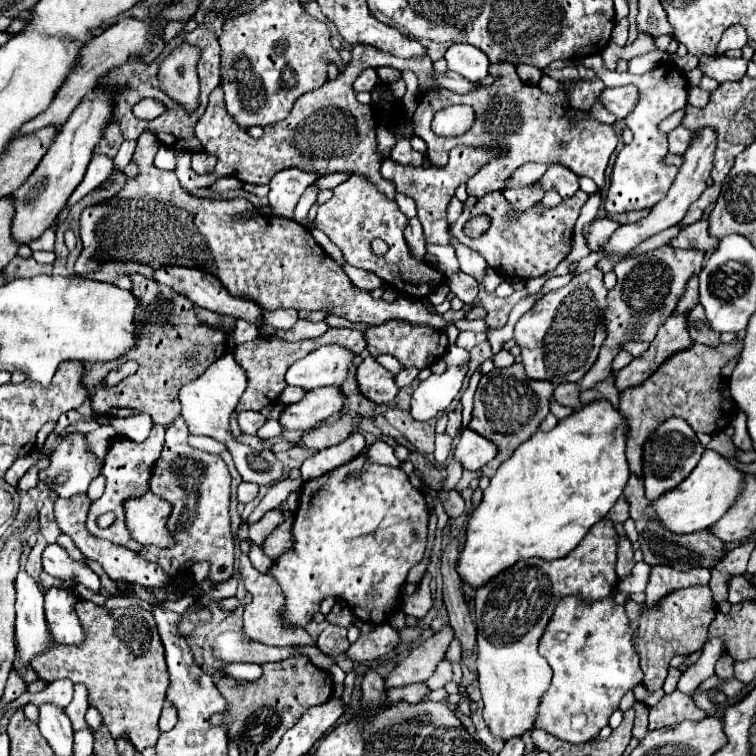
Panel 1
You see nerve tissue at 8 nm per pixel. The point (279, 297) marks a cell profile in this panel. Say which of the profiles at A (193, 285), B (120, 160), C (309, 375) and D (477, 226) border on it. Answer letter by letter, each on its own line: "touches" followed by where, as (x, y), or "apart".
A: touches (214, 277)
B: touches (134, 150)
C: apart
D: apart

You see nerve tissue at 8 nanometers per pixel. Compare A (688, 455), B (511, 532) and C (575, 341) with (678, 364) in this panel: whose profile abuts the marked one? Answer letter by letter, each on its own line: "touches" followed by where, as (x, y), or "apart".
A: touches (654, 430)
B: touches (627, 438)
C: apart

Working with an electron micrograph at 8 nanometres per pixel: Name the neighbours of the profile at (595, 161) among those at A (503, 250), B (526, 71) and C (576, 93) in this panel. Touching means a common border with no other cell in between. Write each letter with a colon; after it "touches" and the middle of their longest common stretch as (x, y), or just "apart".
A: touches (484, 195)
B: touches (523, 79)
C: touches (567, 95)

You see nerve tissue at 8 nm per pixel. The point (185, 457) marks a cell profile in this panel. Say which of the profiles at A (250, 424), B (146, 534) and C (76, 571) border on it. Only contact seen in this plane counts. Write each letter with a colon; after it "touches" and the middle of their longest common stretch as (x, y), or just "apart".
A: apart
B: touches (166, 522)
C: apart

